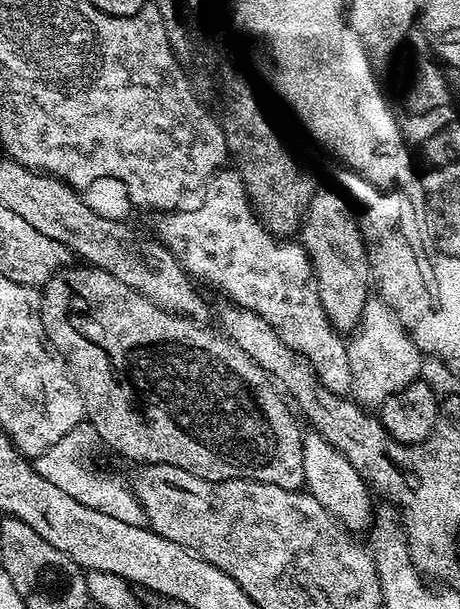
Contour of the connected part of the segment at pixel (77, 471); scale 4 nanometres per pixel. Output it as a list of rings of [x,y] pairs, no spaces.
[[[85,420],[66,436],[62,436],[62,440],[54,444],[54,448],[31,459],[31,464],[38,476],[42,476],[42,480],[50,480],[54,488],[62,488],[62,492],[66,492],[66,496],[74,496],[78,504],[86,504],[86,508],[94,508],[98,512],[106,512],[106,516],[114,516],[114,520],[122,520],[122,524],[145,525],[144,509],[137,500],[136,491],[129,479],[127,482],[124,478],[111,478],[96,468],[96,446],[98,447],[96,429]]]

